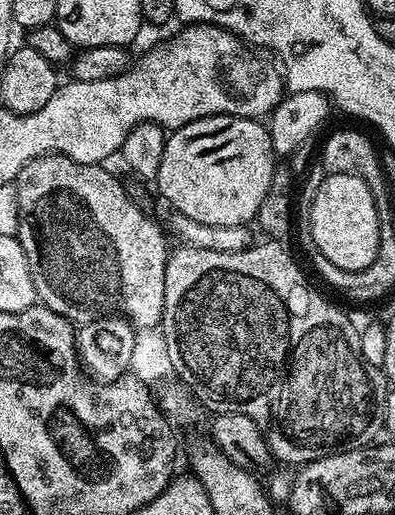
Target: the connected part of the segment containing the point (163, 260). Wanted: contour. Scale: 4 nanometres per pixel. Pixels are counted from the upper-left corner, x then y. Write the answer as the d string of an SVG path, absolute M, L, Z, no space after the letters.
M46 154L43 158L36 158L28 162L19 172L17 181L17 207L19 208L19 224L17 225L17 239L23 244L23 256L27 256L27 264L31 272L31 280L35 284L40 305L51 308L59 316L69 319L74 324L96 322L98 318L106 316L120 316L138 331L160 327L163 312L163 282L165 269L171 249L170 243L165 243L166 233L162 227L157 227L131 199L125 195L125 190L105 171L104 165L79 164L64 154Z

